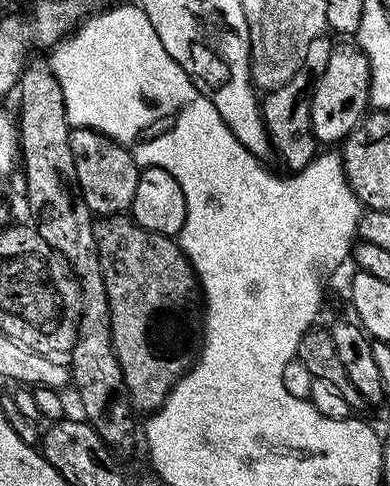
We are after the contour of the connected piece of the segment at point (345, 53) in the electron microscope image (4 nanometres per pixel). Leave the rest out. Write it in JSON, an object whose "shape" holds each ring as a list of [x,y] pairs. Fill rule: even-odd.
{"shape":[[[337,43],[330,54],[330,66],[322,70],[322,74],[312,85],[310,122],[317,145],[336,146],[343,142],[369,111],[369,98],[370,62],[366,54],[355,43]]]}

